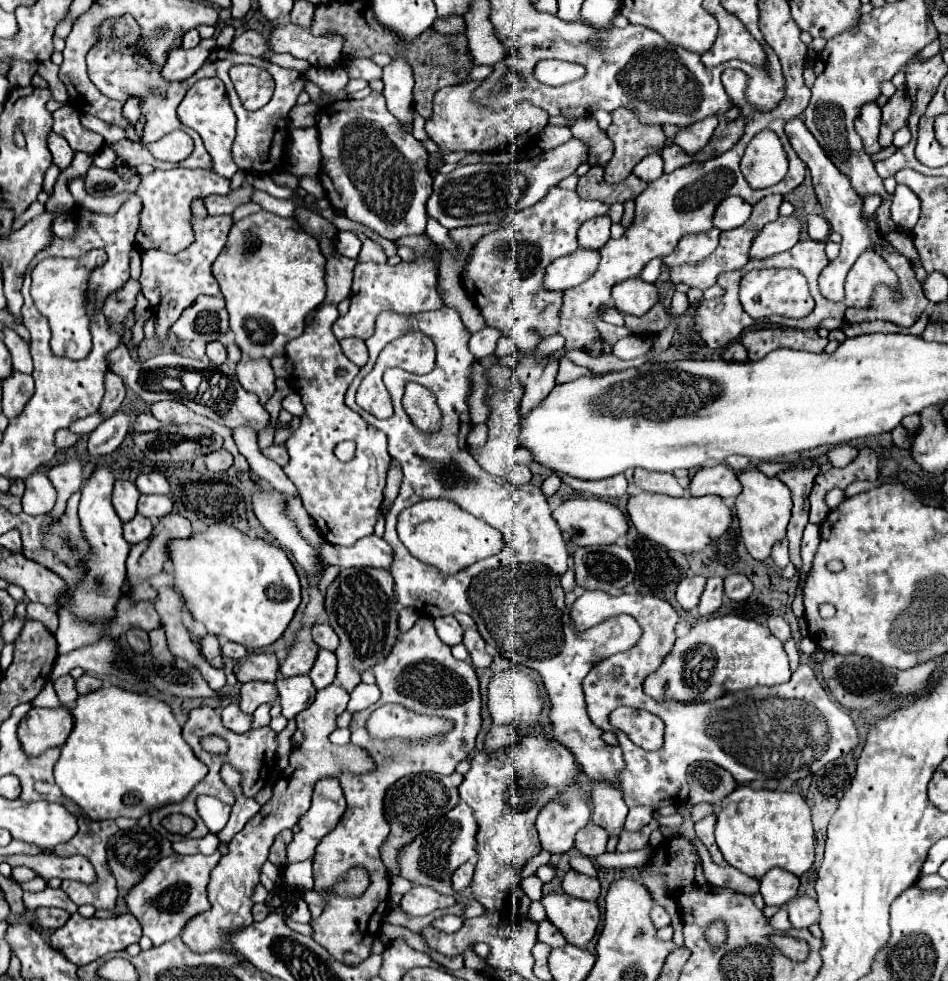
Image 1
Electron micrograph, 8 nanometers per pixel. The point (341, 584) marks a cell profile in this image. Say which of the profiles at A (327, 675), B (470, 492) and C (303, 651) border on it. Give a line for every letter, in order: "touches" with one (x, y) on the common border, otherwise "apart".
A: touches (336, 665)
B: touches (393, 585)
C: apart

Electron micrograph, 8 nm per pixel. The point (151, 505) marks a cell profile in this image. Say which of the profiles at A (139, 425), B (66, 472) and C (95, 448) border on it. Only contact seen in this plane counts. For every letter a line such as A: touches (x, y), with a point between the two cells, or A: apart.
A: apart
B: apart
C: apart

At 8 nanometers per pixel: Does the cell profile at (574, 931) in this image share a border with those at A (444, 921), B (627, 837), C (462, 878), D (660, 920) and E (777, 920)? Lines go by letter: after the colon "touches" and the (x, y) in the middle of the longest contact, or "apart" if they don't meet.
A: apart
B: apart
C: apart
D: apart
E: apart

